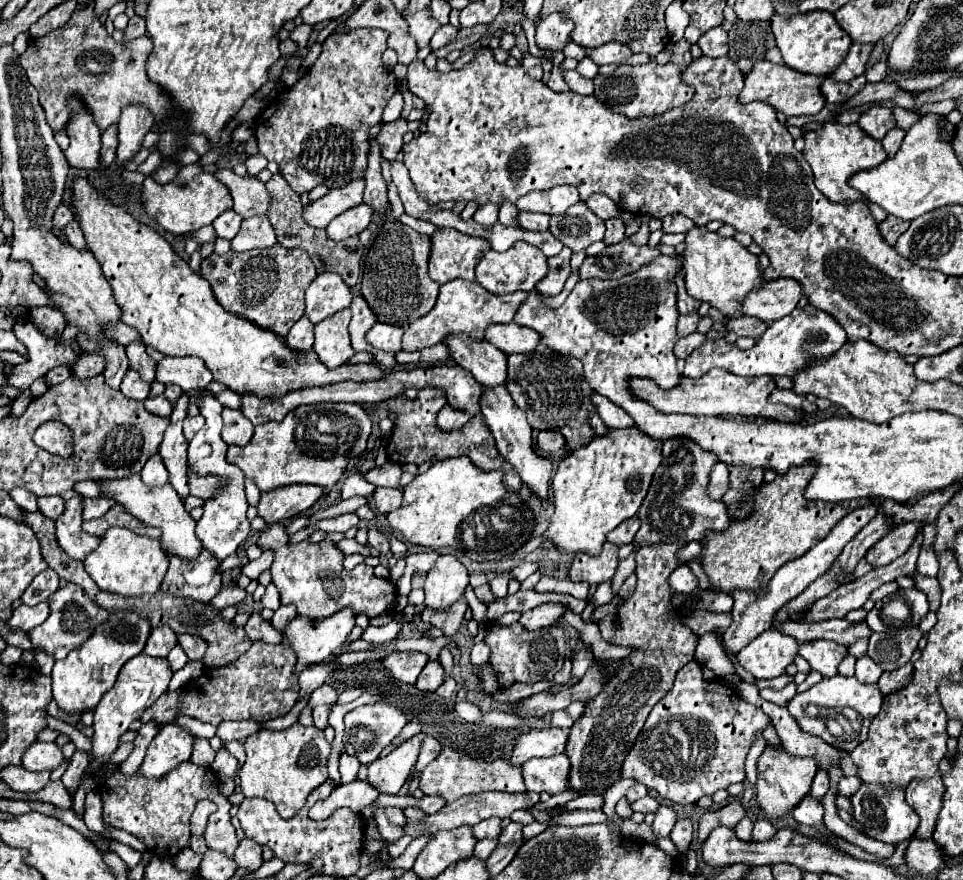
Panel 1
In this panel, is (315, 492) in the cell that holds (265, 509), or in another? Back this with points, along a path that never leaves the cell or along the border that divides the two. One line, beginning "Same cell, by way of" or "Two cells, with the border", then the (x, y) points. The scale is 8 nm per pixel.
Same cell, by way of (267, 511), (278, 502), (298, 499)

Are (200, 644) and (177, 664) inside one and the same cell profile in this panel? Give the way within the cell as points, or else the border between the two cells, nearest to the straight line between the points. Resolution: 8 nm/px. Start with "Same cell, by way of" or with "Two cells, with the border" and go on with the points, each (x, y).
Two cells, with the border (178, 644), (182, 646), (182, 649), (186, 652), (186, 655), (188, 656), (189, 660)

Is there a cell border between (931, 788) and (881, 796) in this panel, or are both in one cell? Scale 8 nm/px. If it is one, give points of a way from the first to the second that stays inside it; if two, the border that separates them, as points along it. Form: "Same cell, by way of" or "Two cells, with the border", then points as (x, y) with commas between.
Two cells, with the border (905, 790), (905, 798), (908, 805), (916, 811), (917, 816), (920, 816), (920, 824), (915, 836)

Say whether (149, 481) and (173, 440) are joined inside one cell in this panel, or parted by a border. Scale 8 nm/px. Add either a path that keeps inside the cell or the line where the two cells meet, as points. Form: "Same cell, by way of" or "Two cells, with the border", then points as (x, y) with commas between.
Two cells, with the border (158, 453), (161, 455), (161, 460), (164, 462), (165, 468), (168, 470), (169, 484)

